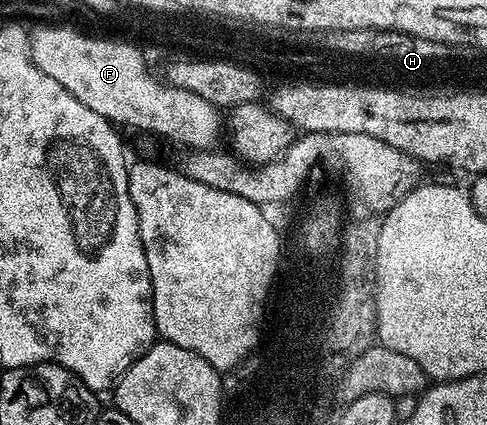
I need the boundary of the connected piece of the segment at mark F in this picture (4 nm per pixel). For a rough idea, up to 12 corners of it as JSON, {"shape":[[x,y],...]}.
{"shape":[[30,32],[32,63],[94,114],[212,150],[221,109],[124,40]]}

